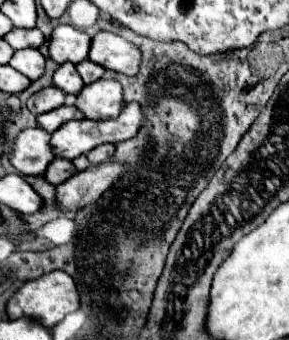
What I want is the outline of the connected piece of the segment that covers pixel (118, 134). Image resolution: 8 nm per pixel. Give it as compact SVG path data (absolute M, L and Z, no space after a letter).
M124 103L122 105L122 111L120 111L120 117L118 117L118 123L116 119L110 119L110 121L88 121L88 119L82 119L82 121L68 121L64 123L60 129L56 129L52 133L52 145L56 147L54 153L56 157L60 159L76 159L78 155L84 155L88 153L90 149L98 147L98 145L104 145L104 143L120 143L120 141L126 141L130 137L134 137L140 127L144 125L146 121L146 115L144 115L144 109L136 109L130 113L130 103Z

